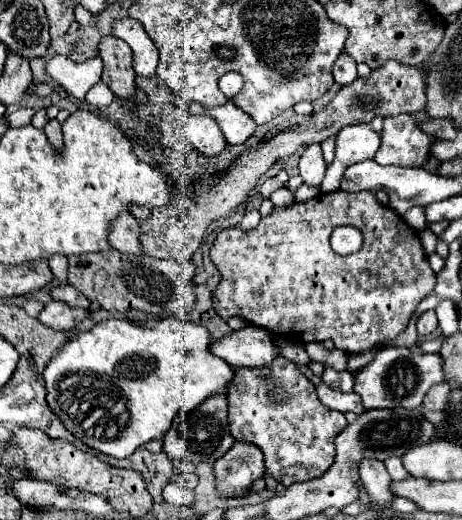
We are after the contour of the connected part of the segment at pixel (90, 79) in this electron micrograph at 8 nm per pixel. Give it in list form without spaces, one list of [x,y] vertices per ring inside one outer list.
[[[55,55],[47,63],[47,73],[51,75],[53,81],[65,85],[65,89],[71,95],[83,99],[85,93],[95,83],[99,83],[101,73],[103,73],[103,63],[101,63],[101,57],[91,57],[81,63],[73,63],[63,55]]]

